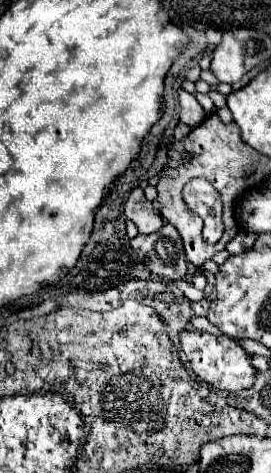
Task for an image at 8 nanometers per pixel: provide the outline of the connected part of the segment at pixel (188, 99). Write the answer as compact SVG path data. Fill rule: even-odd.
M179 90L179 104L181 104L181 122L189 128L197 128L207 116L199 100L185 90Z

